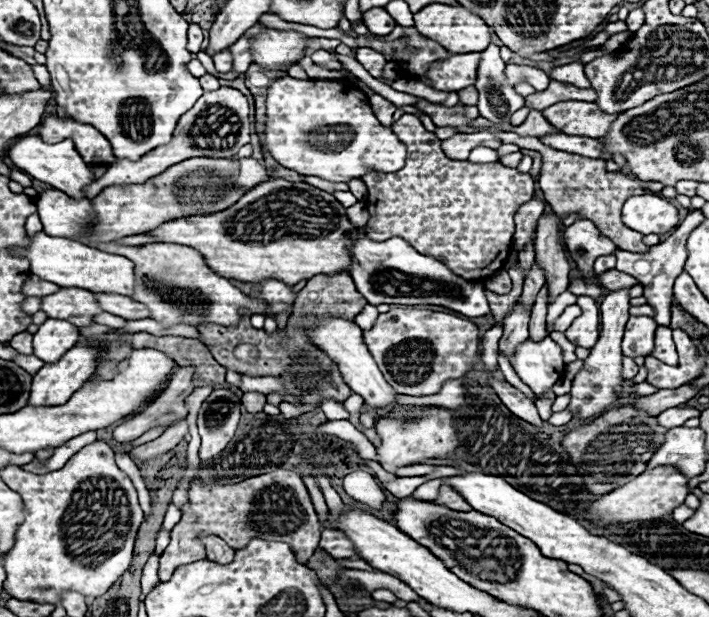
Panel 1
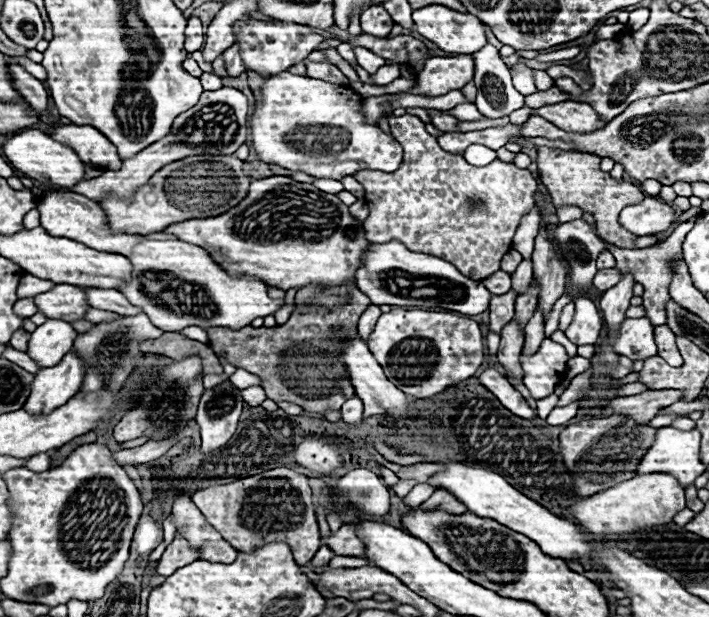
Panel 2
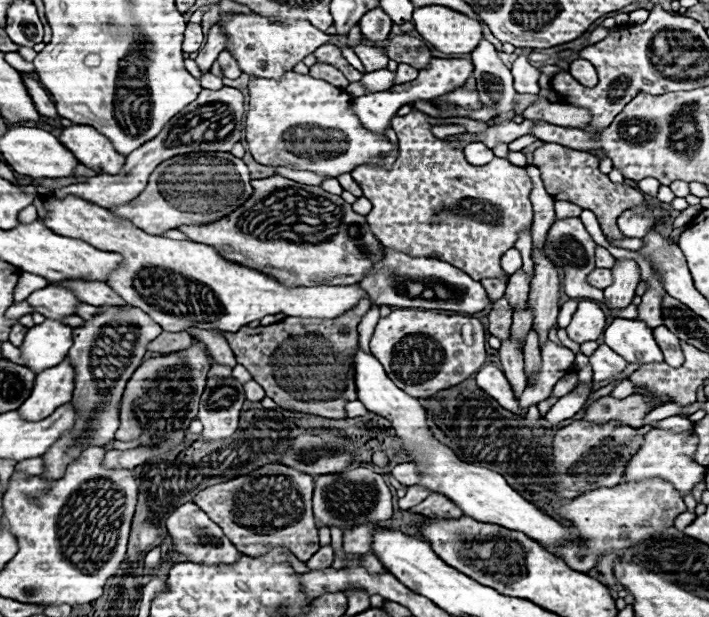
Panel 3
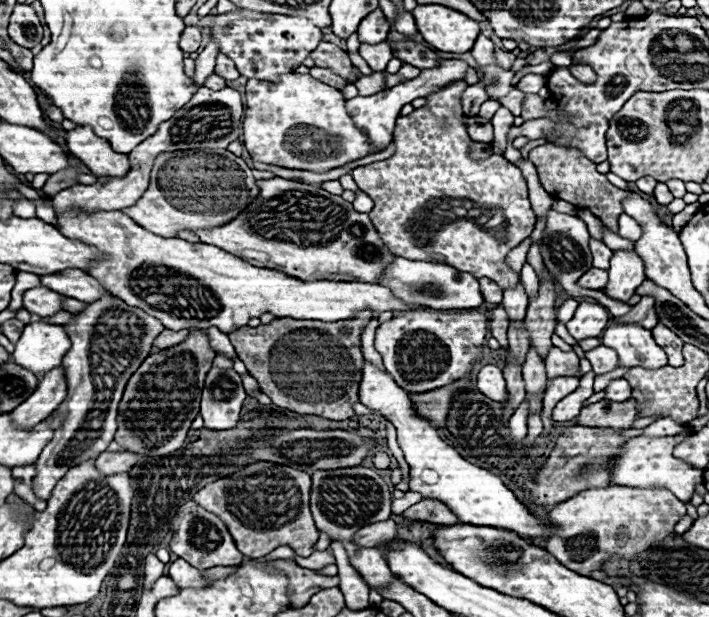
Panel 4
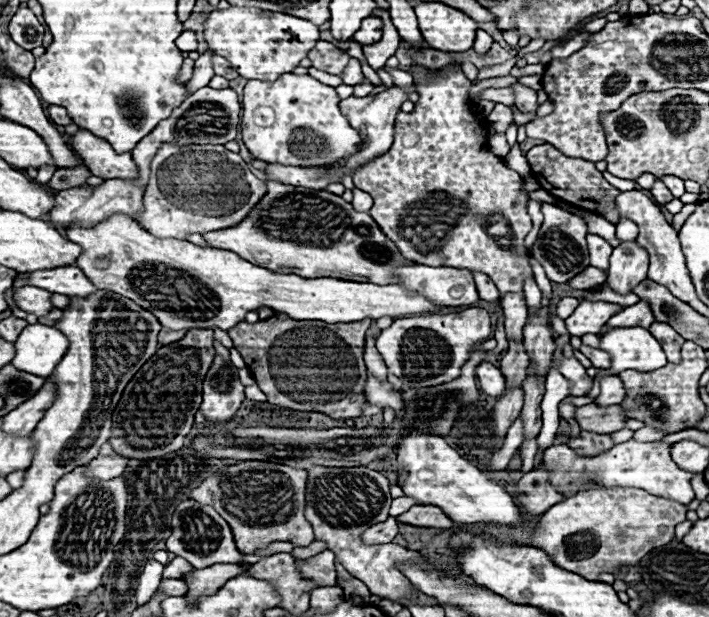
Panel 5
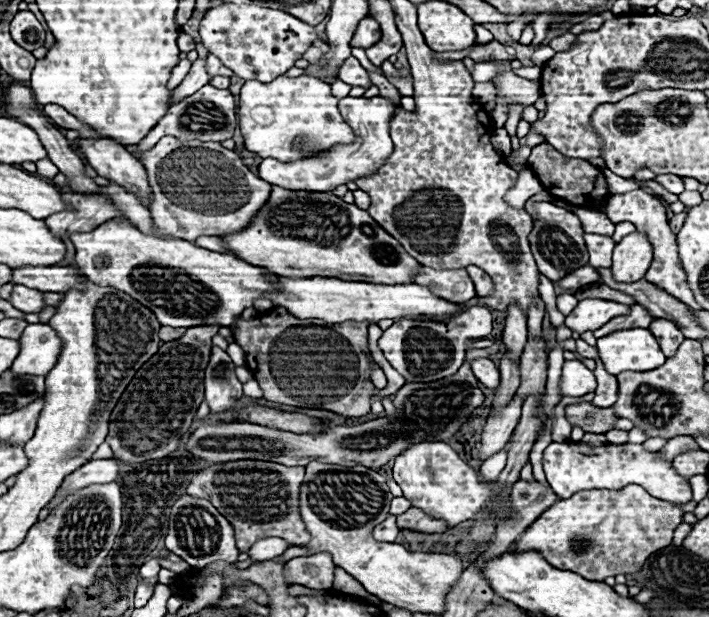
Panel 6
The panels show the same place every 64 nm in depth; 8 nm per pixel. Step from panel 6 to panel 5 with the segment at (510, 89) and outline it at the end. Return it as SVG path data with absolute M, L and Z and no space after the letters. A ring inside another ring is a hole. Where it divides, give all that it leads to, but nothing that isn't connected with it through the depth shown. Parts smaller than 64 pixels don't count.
M520 82L512 84L510 88L514 88L516 92L516 108L520 112L536 112L538 110L538 100L536 100L536 90L530 90L526 86L522 86Z

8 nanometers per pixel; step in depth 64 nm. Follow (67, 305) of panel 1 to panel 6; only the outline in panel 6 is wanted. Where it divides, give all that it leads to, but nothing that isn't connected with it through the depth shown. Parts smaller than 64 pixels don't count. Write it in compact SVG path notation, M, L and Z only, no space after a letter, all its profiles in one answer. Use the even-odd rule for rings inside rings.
M14 284L14 290L12 290L12 296L10 296L10 304L26 314L34 312L34 314L40 314L42 308L46 306L44 302L44 294L40 290L34 290L34 288L26 288L22 284Z

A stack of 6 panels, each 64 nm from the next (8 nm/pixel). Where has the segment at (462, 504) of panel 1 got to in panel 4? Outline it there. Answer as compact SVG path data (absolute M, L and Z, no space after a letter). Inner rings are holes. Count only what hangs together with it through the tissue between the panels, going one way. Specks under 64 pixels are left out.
M424 498L422 502L410 506L402 516L422 522L432 522L432 524L442 524L442 526L458 522L458 516L446 504L436 502L434 498Z

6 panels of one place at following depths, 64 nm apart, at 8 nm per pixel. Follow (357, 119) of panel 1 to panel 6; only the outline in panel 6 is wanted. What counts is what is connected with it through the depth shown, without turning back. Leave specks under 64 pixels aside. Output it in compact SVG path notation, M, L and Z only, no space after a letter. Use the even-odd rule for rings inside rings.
M278 76L264 84L246 80L238 104L240 130L246 150L260 158L278 158L280 162L296 162L310 154L322 154L336 144L354 142L354 132L338 112L338 98L332 96L330 84L310 76Z

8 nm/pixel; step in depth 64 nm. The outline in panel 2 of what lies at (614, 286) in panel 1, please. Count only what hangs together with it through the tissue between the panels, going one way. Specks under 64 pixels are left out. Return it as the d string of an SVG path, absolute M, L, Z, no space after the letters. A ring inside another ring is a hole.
M608 268L608 270L598 270L594 276L594 286L600 292L606 292L610 286L616 286L622 280L622 272L618 272L616 268Z

